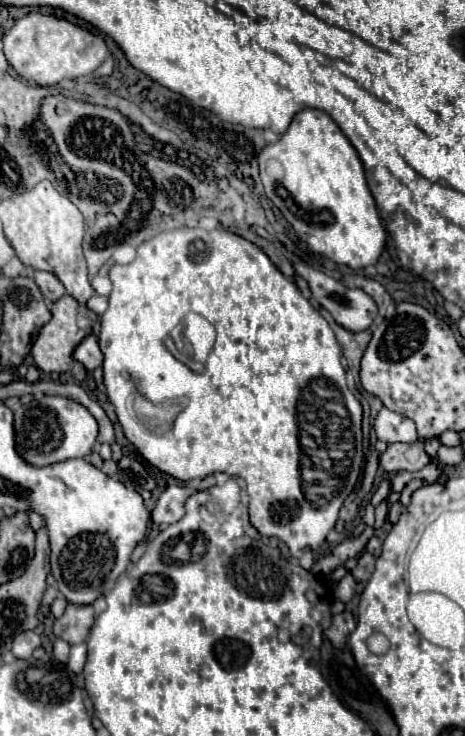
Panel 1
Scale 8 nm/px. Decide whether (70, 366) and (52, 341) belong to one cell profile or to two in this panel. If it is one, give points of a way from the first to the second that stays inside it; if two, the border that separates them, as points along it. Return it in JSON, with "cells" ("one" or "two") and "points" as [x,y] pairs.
{"cells":"one","points":[[59,353]]}

